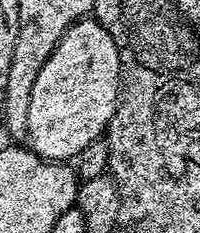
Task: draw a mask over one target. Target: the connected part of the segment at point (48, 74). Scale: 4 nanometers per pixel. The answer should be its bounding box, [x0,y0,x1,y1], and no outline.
[27,19,121,163]

